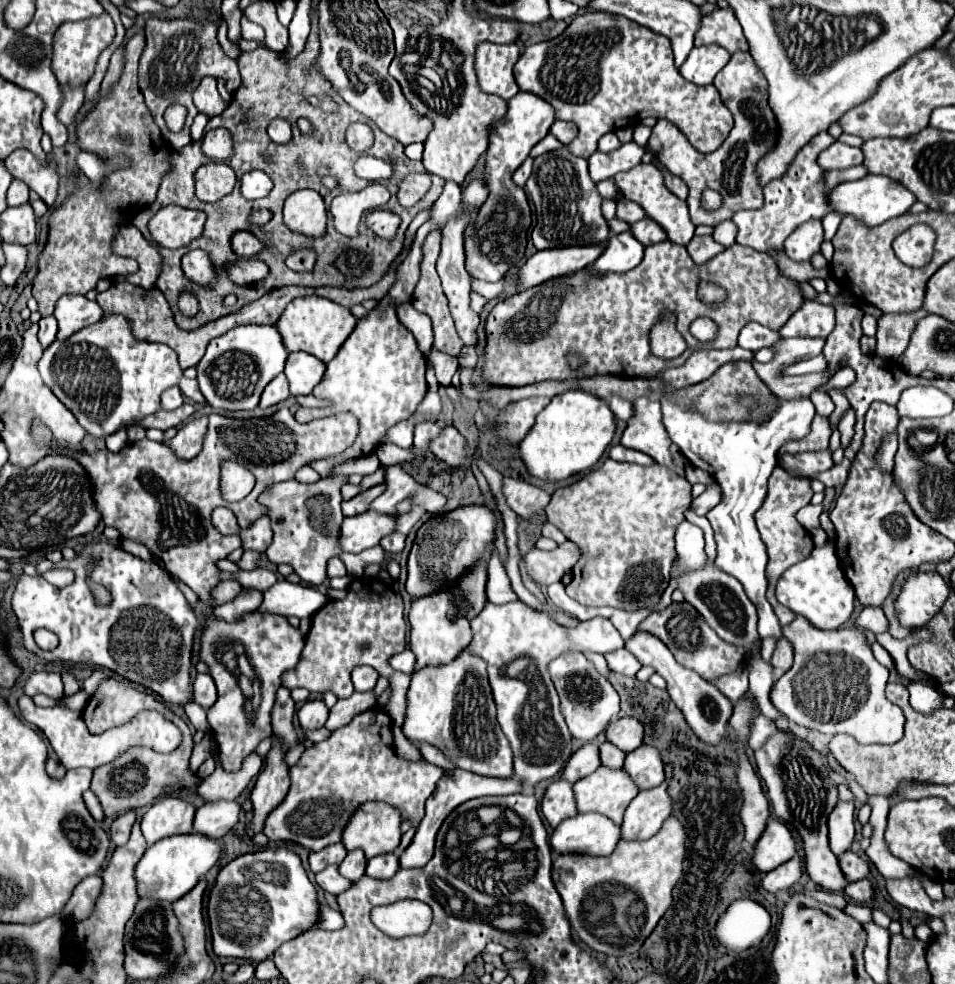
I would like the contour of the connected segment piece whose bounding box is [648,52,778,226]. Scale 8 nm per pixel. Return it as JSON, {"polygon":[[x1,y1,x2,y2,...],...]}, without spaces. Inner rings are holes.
{"polygon":[[738,52,730,58,728,66,718,72,718,76,712,82,716,90,720,92,722,102,728,106,728,110,734,116,734,128,730,130,730,136,722,142,722,146,710,154,702,154,694,150,694,146,686,144,686,136,668,120,658,120,656,126,652,128,652,136,648,140,648,146,652,154,676,176,680,176,688,188,688,210,690,210,690,220,694,226,706,224,706,226,716,226,724,220,730,220,734,212,738,210,750,210,750,208,760,208,764,202,762,188,758,186,754,166,756,162,774,148,778,140,778,124,774,122,774,114,768,106,768,90,766,90,766,78,762,70,754,64,754,58,746,52],[704,188,714,188,722,194,724,204,716,212,706,212,700,206,702,190]]}

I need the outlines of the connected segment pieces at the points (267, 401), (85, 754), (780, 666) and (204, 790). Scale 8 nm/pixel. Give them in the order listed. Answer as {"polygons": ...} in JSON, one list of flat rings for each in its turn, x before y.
{"polygons":[[[282,374,278,378,274,378,274,382,270,382,270,386,266,386,266,390,262,392,260,404,258,408,270,408,282,400,286,400,290,396,288,386,286,386,286,378,282,378]],[[22,696,22,698,18,700,18,706,20,706,22,716,24,716,30,724,38,726,38,728,46,734,46,738,50,740,52,748,56,750,60,762,62,762,68,770,70,770,70,768,82,768,82,766,94,770,94,734,90,734,88,728,84,726,82,712,74,712,74,710,70,710,70,708,64,706,64,704,56,704,56,706,52,706,52,708,38,708,38,706,32,702,30,696]],[[778,640,776,650,774,650,774,654,772,654,772,660,770,660,770,664,772,664,774,670,774,682,778,680,786,670,790,670,792,658,794,658,794,654,792,654,790,642]],[[252,752,244,758,242,768,236,772,214,770,214,774,202,780,202,784,198,786,198,794,205,803,234,800,246,790,248,782,260,772,260,768,262,768,262,758,256,752]]]}

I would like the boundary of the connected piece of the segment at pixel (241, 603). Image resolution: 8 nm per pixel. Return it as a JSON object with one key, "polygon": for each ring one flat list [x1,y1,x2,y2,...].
{"polygon":[[246,588,232,602,214,608,214,614,228,620,228,622,234,622,234,618,238,618,246,612,258,610,260,604,262,604,262,592,256,590,256,588]]}

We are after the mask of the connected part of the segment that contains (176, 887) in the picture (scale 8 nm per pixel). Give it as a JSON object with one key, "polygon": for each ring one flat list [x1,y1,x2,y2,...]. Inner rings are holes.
{"polygon":[[200,834,164,838,162,842,156,842,154,846,150,846,134,868,138,896,176,902,178,898,188,894,198,884,200,878,206,876,206,872,218,862,218,856,220,856,218,840,210,840]]}

